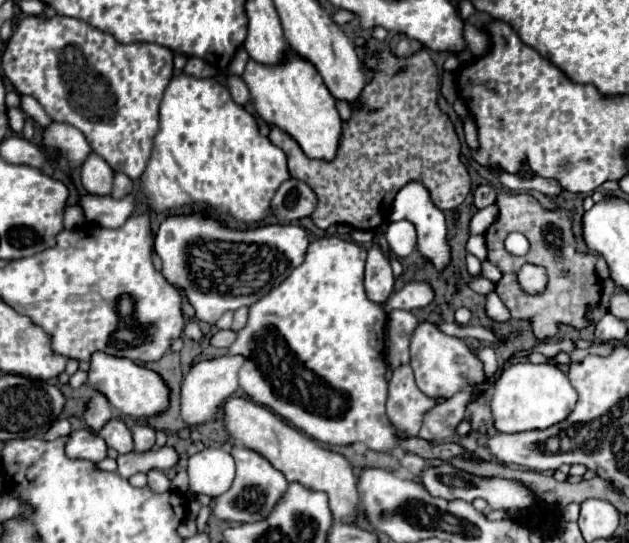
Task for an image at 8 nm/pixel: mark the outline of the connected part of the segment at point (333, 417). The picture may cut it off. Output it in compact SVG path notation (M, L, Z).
M325 236L325 238L319 238L319 240L313 240L309 244L309 250L307 250L307 256L305 256L305 262L301 266L297 266L291 276L279 284L275 290L271 290L267 296L263 296L259 302L255 302L251 308L249 308L249 322L243 330L237 332L237 340L233 342L233 346L229 348L229 354L243 354L247 358L247 362L243 364L241 372L239 372L239 386L243 388L243 392L255 402L255 404L261 404L269 410L273 410L275 414L279 414L281 418L285 418L287 422L291 422L297 430L301 432L307 432L313 440L319 440L319 442L325 442L325 444L355 444L355 442L363 442L367 444L371 450L375 452L413 452L425 460L443 460L443 462L449 462L451 458L471 458L471 450L467 450L465 446L461 444L455 444L455 442L447 442L447 444L433 444L429 440L423 440L419 436L407 436L407 438L401 438L395 430L395 426L391 424L391 420L387 418L385 414L385 398L387 398L387 380L385 380L385 372L387 372L387 364L385 364L385 320L387 320L387 314L381 312L381 304L375 304L375 302L369 302L367 296L365 296L365 290L363 290L363 266L365 266L365 258L367 258L367 252L355 244L355 242L345 242L337 236Z

